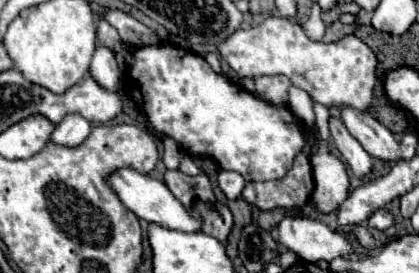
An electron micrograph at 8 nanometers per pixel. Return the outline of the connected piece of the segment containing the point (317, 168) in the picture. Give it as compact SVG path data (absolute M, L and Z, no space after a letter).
M314 104L316 114L316 130L319 137L318 152L310 158L312 176L314 176L314 194L312 200L320 214L336 212L336 206L348 198L348 174L346 166L330 152L330 132L328 132L328 118L330 112L322 104Z

